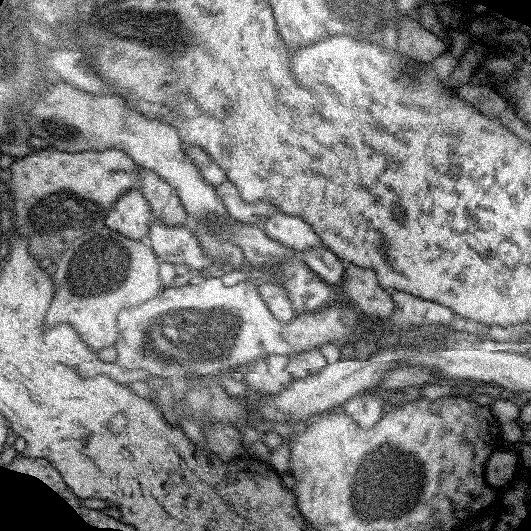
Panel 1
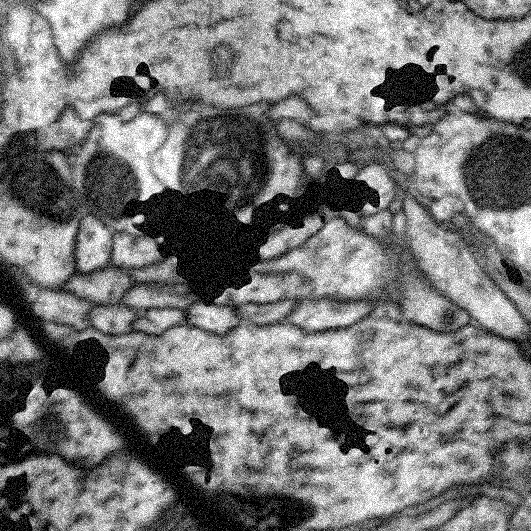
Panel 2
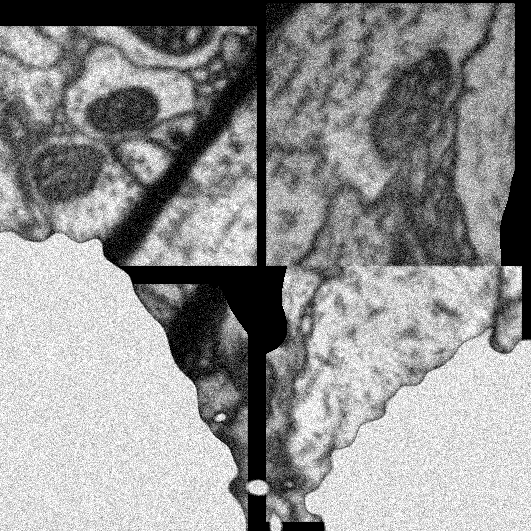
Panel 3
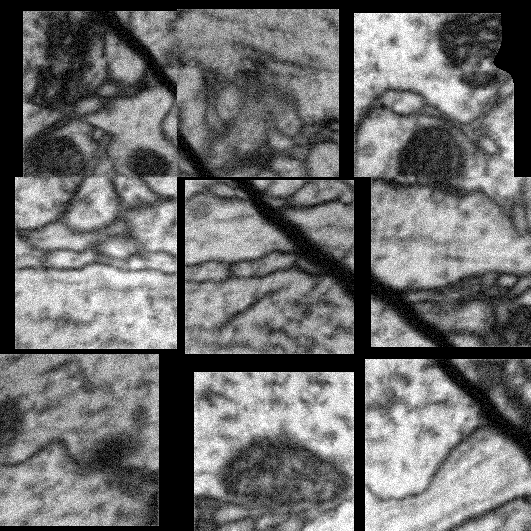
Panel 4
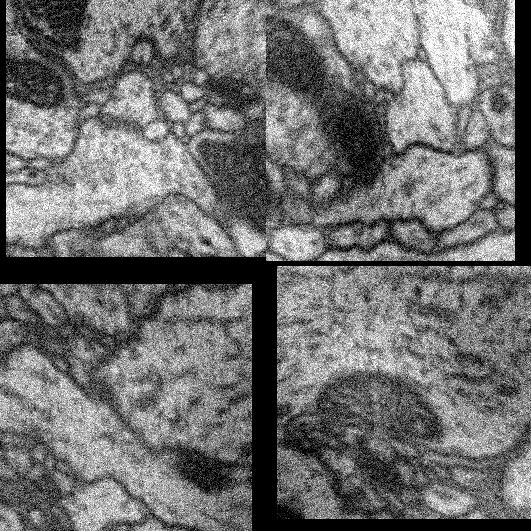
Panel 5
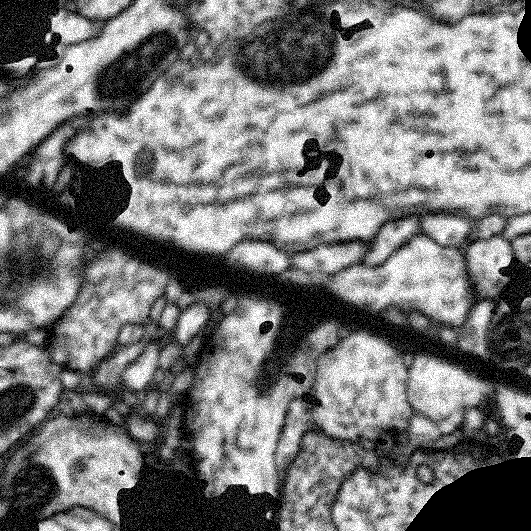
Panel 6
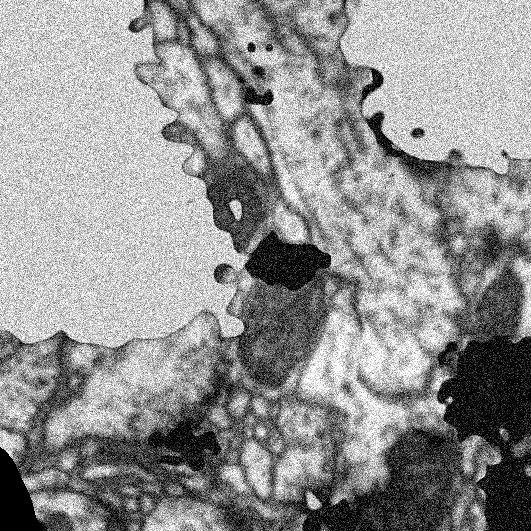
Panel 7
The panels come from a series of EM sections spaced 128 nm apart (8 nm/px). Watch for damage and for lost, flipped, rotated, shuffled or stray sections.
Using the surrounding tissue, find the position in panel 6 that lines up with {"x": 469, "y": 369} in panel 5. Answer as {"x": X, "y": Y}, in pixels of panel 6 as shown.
{"x": 386, "y": 98}

